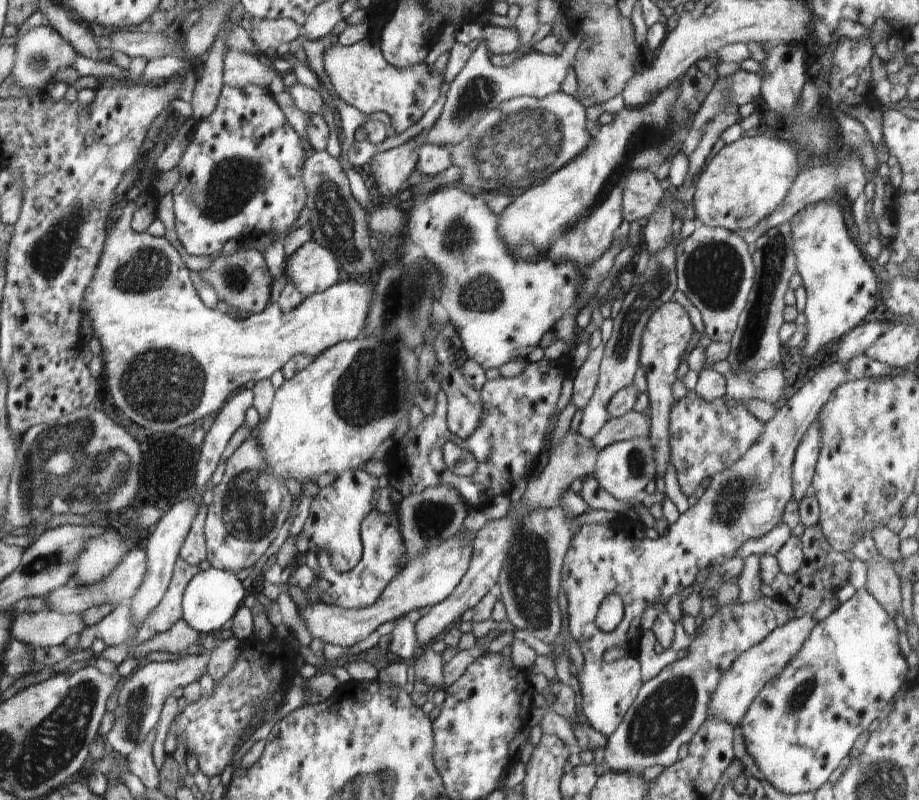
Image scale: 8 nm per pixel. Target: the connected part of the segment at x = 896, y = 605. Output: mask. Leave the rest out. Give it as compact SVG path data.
M880 553L876 558L866 562L868 567L868 580L866 590L880 602L880 606L896 618L896 614L902 615L901 580L894 572L892 563Z

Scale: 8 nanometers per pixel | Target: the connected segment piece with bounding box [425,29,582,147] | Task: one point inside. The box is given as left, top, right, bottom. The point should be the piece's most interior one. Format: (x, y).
(480, 86)

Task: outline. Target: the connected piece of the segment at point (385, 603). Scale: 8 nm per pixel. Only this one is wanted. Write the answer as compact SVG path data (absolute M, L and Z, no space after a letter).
M459 531L452 538L444 540L442 544L428 546L422 554L410 553L404 568L382 590L380 598L366 609L346 609L322 602L316 602L316 604L306 602L304 606L297 606L298 614L312 638L350 648L368 638L386 622L396 622L412 610L428 608L444 602L468 572L473 550L473 540L470 538L472 538L470 534L462 536L462 532Z

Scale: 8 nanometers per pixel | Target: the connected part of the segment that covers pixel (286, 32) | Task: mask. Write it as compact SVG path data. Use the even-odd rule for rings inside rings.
M288 19L278 20L254 20L254 28L250 33L252 42L261 51L266 54L270 48L280 45L292 44L292 41L300 37L300 28L302 25Z

